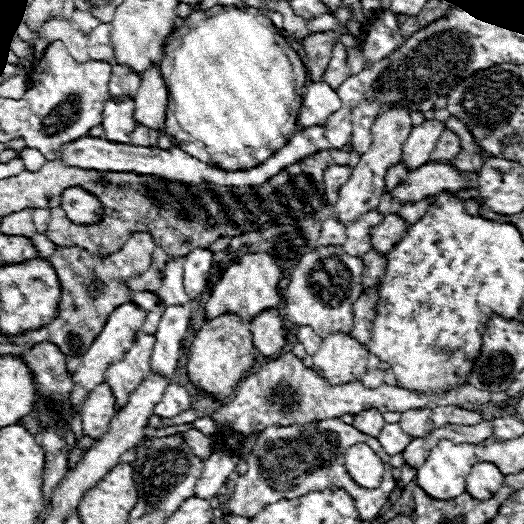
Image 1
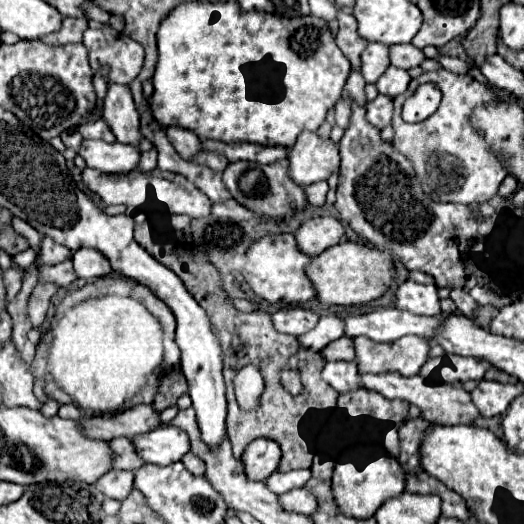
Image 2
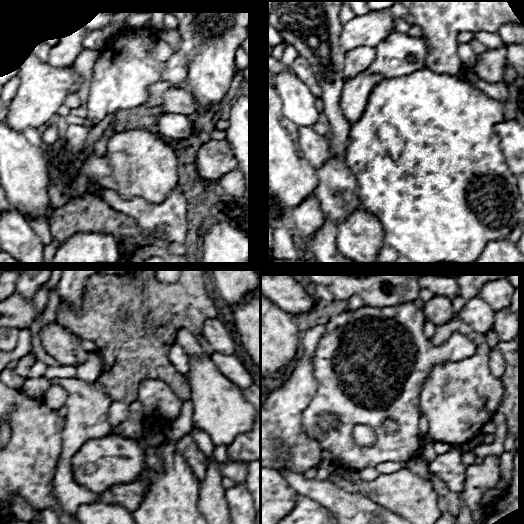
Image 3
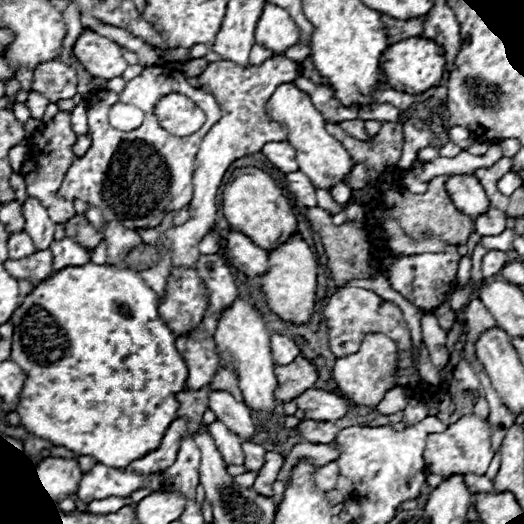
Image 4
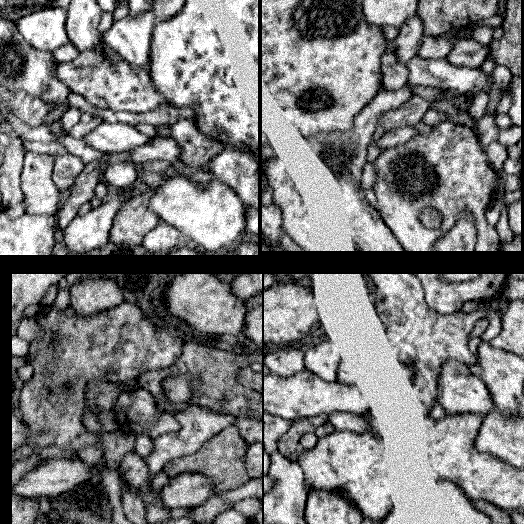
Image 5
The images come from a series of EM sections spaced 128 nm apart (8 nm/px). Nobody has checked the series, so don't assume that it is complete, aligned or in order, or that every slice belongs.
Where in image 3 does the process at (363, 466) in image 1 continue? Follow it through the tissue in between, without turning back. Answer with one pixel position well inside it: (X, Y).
(370, 365)

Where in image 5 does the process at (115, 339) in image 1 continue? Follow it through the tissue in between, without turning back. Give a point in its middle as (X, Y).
(521, 442)

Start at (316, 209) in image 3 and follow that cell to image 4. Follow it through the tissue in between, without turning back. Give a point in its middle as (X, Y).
(215, 271)

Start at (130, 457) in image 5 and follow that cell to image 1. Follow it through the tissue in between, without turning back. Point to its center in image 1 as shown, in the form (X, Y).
(99, 48)

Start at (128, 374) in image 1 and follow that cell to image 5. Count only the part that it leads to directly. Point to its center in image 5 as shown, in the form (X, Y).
(290, 398)

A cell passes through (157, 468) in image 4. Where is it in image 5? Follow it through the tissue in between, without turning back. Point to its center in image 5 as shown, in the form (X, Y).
(131, 37)

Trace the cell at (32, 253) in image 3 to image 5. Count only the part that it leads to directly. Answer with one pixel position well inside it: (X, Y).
(54, 478)

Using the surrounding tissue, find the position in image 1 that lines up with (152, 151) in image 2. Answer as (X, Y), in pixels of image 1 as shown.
(404, 196)

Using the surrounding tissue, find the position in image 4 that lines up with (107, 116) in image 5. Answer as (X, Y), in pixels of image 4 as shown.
(210, 454)

